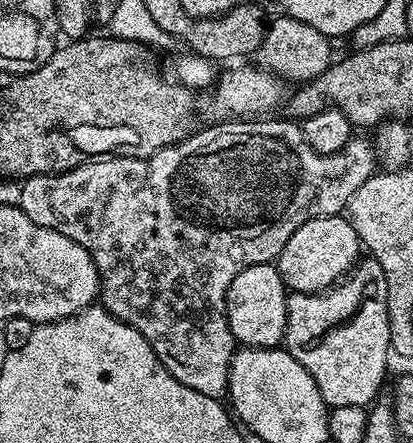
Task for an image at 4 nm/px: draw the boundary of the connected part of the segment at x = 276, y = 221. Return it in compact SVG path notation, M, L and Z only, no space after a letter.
M220 119L215 122L217 125L212 125L201 133L193 132L183 141L165 145L149 157L108 155L103 159L89 159L82 165L75 165L72 169L66 170L65 173L38 173L20 185L19 209L30 219L34 219L38 227L50 227L66 235L66 239L74 239L74 243L86 247L90 259L94 259L94 267L100 276L98 301L102 308L114 319L134 327L134 331L138 331L138 335L142 335L146 343L150 343L162 367L166 367L166 371L170 371L170 375L174 375L178 383L194 387L194 391L202 391L202 395L207 397L220 399L227 394L232 354L238 348L238 342L234 339L228 322L227 299L230 283L234 283L236 276L246 271L246 267L275 262L282 247L286 247L286 239L290 239L290 235L294 235L294 231L298 231L302 223L319 217L343 214L354 191L358 191L358 187L362 187L362 183L366 183L366 179L370 179L378 169L376 147L369 138L368 141L364 138L367 136L353 136L352 140L346 143L346 147L333 153L319 153L314 151L314 147L310 147L310 143L306 143L304 130L295 120L268 120L272 119Z

